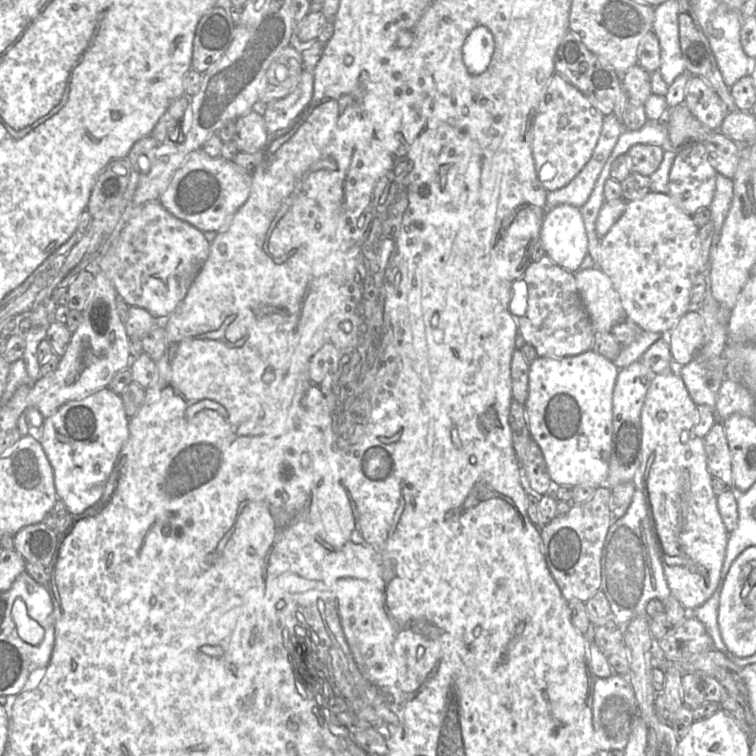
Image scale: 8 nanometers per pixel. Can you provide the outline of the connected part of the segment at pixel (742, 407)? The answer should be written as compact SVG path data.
M724 379L716 399L715 414L726 420L733 414L753 417L755 414L754 395L744 385Z

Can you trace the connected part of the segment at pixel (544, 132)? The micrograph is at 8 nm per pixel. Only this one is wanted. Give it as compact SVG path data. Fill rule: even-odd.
M559 74L551 78L536 109L532 153L537 178L549 193L567 185L590 159L598 142L604 115L589 99Z

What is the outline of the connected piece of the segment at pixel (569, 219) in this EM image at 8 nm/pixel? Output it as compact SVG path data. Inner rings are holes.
M561 204L548 209L540 229L546 255L572 273L588 253L586 229L579 208Z

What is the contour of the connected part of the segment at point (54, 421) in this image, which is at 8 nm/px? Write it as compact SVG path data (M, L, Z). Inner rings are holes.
M108 387L83 399L68 402L52 416L44 419L36 438L41 443L52 466L57 497L64 502L66 510L71 515L84 513L102 498L117 458L129 439L129 421L130 418L126 414L121 396Z

